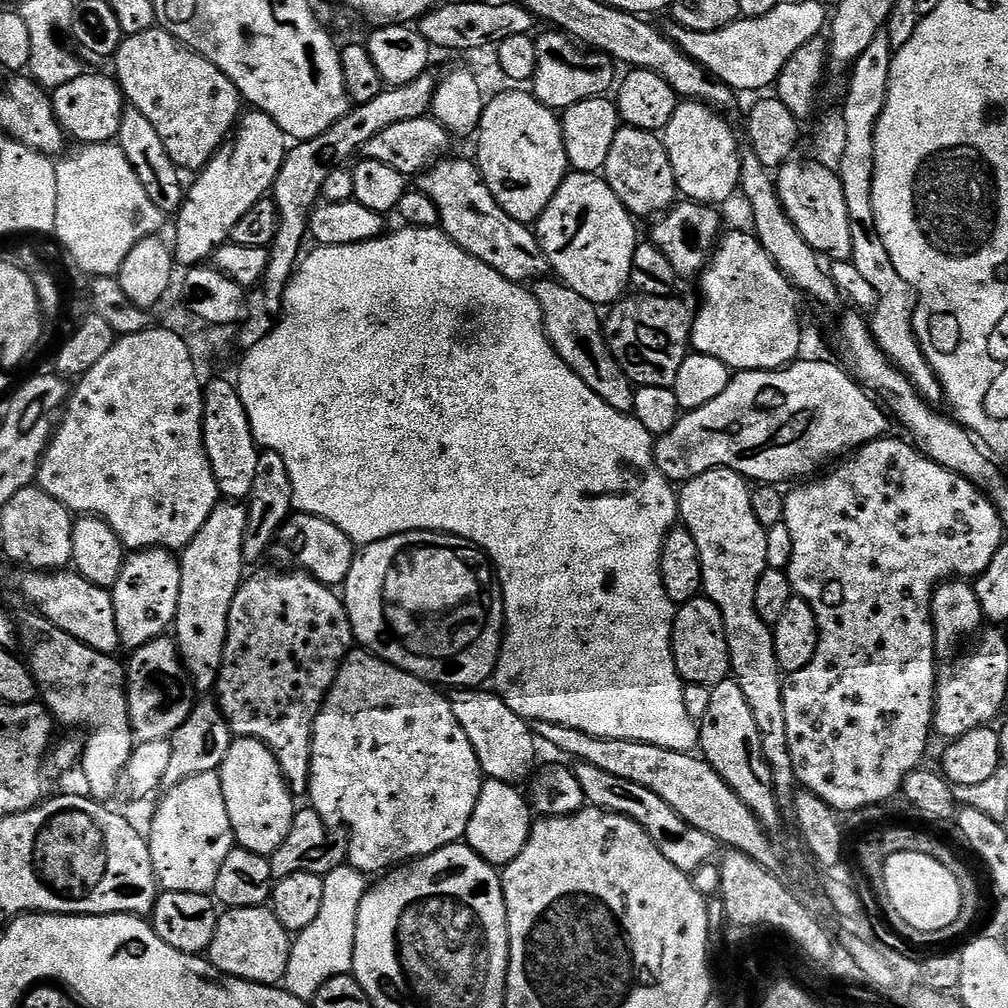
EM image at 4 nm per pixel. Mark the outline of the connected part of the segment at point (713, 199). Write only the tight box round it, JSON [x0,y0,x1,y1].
[662,102,742,206]

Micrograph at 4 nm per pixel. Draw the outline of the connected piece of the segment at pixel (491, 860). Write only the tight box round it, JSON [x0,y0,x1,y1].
[466,779,534,866]

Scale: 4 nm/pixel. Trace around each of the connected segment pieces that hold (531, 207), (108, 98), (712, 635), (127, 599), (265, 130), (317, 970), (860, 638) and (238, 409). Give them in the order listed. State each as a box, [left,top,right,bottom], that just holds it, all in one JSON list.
[[474,90,570,225],[50,71,126,145],[672,598,730,688],[110,548,180,650],[174,110,290,266],[282,866,370,1002],[782,438,1006,814],[203,380,261,502]]

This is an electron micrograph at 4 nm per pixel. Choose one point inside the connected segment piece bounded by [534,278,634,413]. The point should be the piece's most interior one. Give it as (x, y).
(574, 326)

